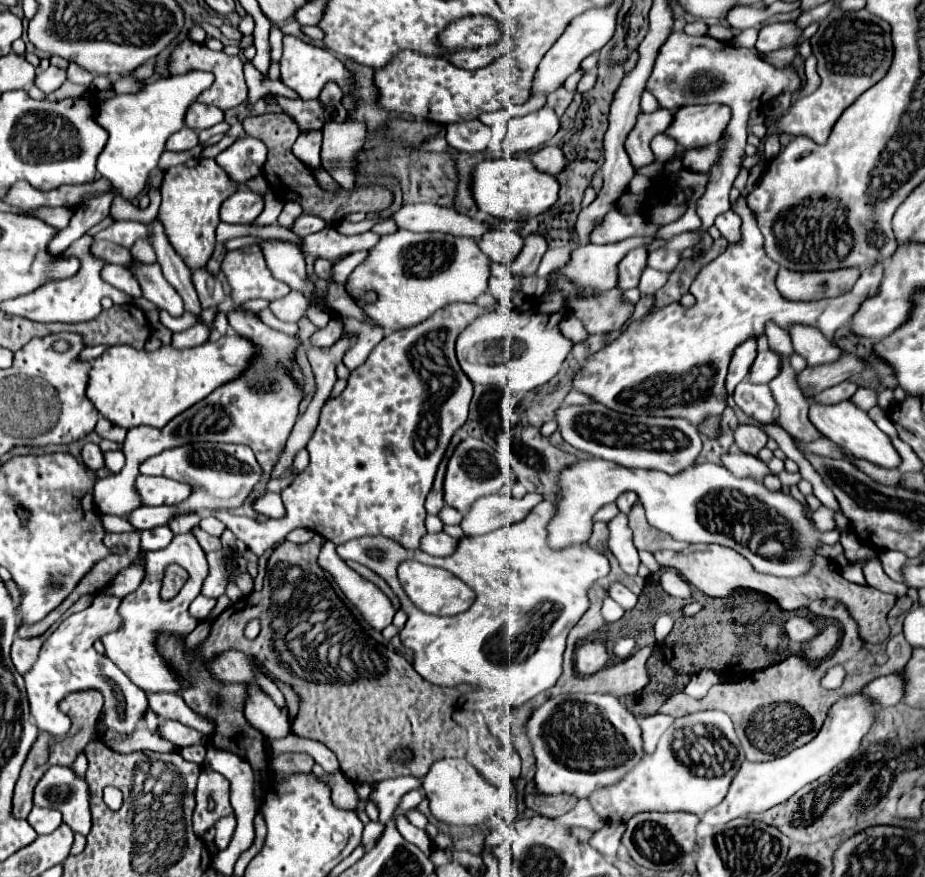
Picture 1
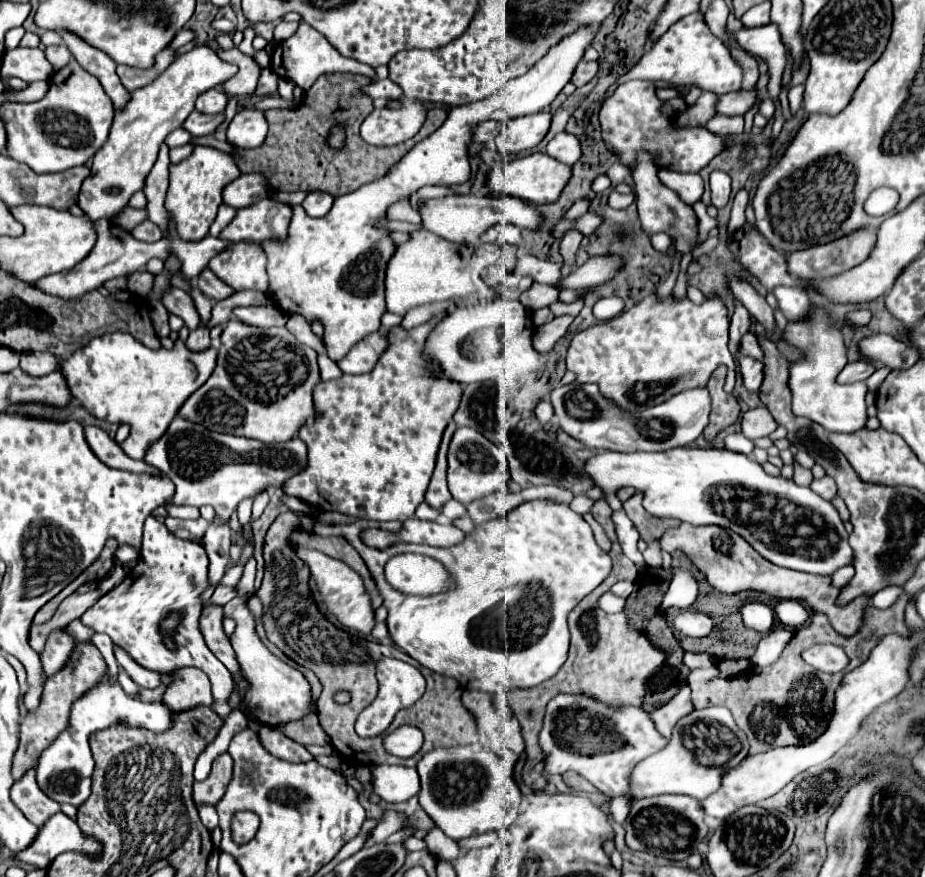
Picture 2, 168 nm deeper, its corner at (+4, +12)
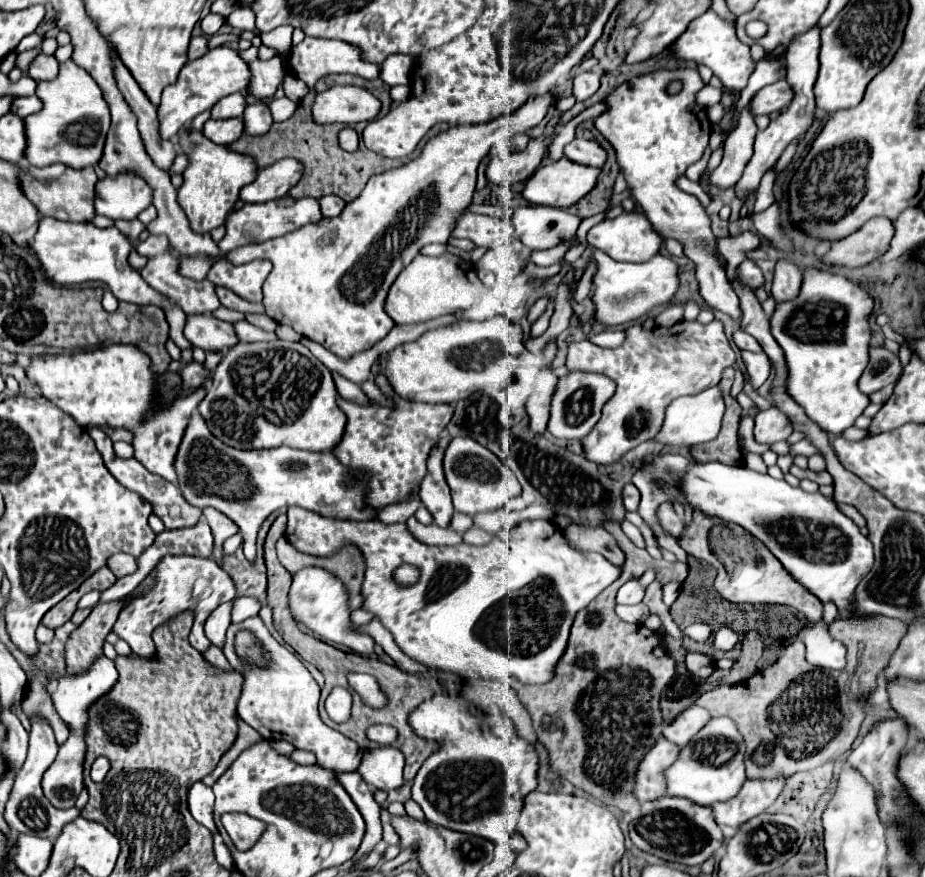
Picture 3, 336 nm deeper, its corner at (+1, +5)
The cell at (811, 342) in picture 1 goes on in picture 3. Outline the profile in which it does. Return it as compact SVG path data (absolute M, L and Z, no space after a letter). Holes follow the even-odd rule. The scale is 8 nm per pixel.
M780 260L774 270L774 286L772 286L774 300L778 304L794 300L800 294L800 286L802 274L798 272L798 268L788 260Z

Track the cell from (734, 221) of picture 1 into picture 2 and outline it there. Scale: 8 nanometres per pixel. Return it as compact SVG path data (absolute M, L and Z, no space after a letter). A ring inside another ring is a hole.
M711 171L709 175L709 185L711 185L711 201L717 209L725 207L731 195L731 177L725 171Z

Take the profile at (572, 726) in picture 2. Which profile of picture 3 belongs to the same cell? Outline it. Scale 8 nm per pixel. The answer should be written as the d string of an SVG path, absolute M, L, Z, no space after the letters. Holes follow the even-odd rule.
M664 736L656 740L652 750L644 754L634 774L634 796L638 802L648 802L664 796L664 778L662 770L668 768L678 758L680 748L668 742Z

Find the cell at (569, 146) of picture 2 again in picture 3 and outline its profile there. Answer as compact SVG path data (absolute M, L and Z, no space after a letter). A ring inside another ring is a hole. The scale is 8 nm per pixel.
M574 138L570 144L566 144L564 156L576 164L592 166L592 168L600 168L606 160L606 152L600 144L596 144L592 140L578 140L578 138Z

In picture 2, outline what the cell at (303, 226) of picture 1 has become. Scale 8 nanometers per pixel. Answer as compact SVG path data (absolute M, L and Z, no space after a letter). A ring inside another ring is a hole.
M321 191L307 193L307 197L303 201L303 209L311 217L323 217L323 215L327 215L329 209L331 209L331 205L333 205L333 197L329 193L321 193Z

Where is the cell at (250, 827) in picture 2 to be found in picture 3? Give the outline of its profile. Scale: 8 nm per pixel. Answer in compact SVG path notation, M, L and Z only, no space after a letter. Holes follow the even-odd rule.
M224 814L222 824L238 850L250 850L262 836L264 824L246 814Z

